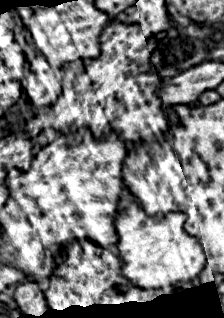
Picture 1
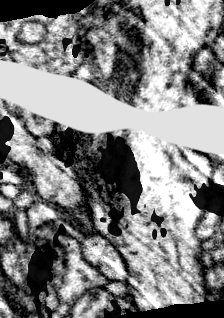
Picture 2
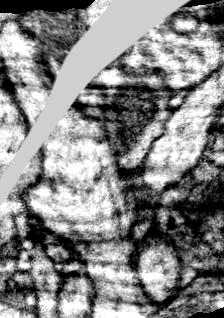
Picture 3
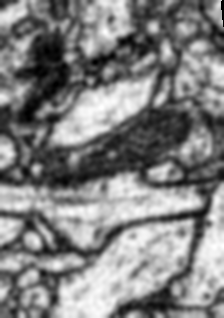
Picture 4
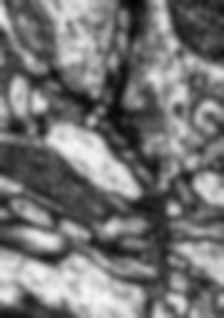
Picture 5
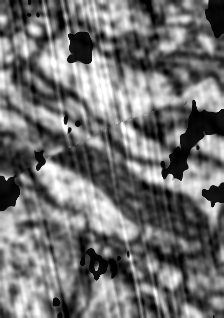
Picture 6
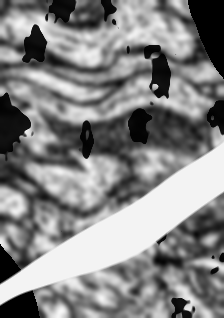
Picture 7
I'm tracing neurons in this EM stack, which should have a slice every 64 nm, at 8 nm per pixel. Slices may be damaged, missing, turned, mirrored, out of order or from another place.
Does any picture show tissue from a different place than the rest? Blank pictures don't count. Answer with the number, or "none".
1

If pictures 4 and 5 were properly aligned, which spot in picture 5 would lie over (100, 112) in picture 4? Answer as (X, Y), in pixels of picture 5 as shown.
(80, 152)

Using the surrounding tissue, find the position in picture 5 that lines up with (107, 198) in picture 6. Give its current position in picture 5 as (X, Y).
(82, 173)

